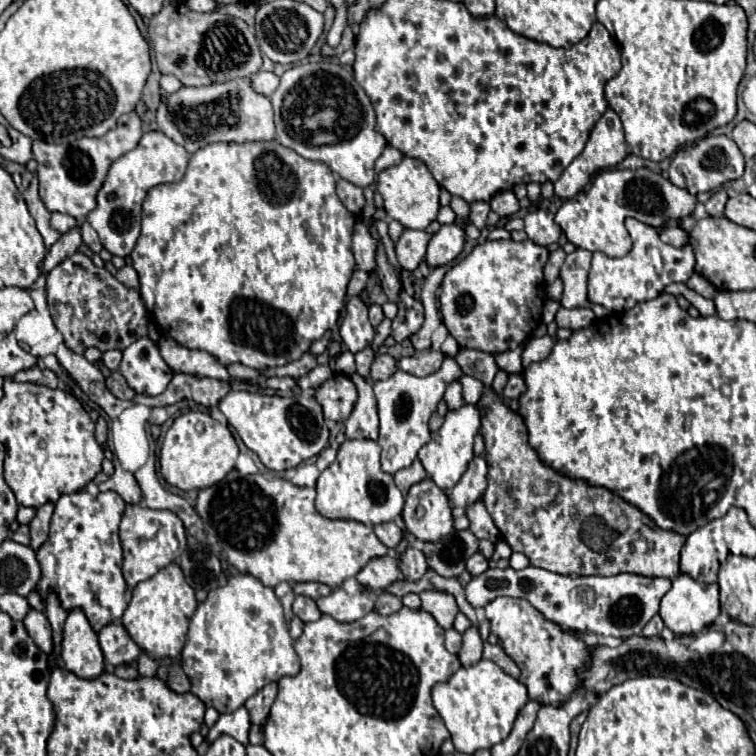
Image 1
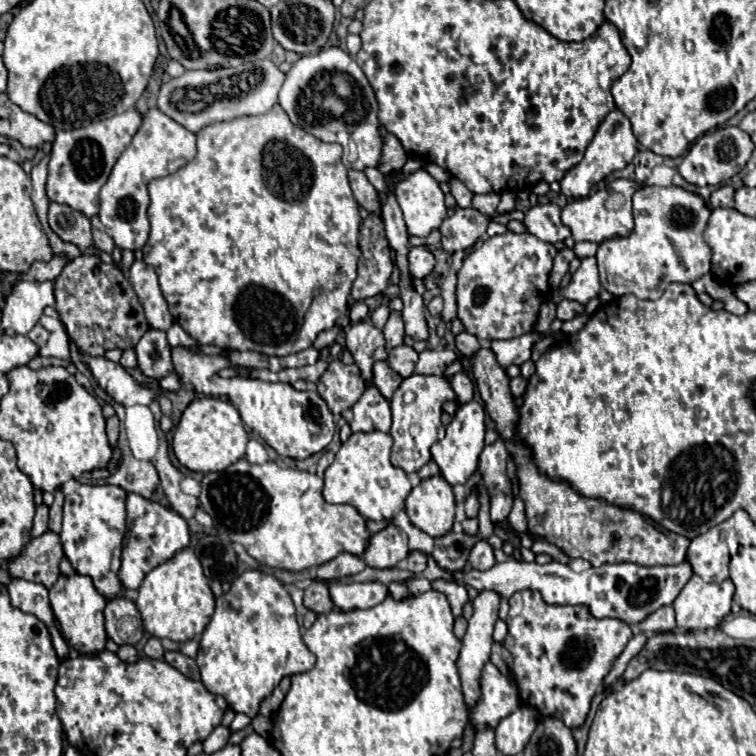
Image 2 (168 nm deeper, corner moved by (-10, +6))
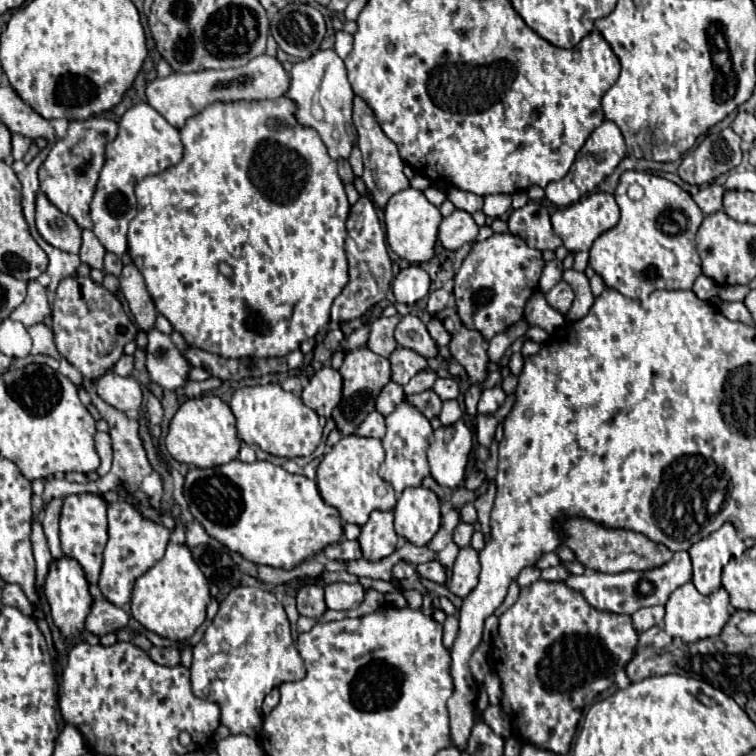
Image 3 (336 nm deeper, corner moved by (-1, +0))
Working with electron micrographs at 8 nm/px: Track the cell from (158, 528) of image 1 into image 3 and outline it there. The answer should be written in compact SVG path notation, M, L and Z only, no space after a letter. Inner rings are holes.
M119 499L117 503L111 503L107 507L107 521L109 521L109 531L107 531L109 541L105 545L99 589L109 603L123 607L131 599L131 591L137 577L141 577L147 569L151 569L165 555L165 547L169 543L171 531L165 529L163 525L157 525L145 519L125 499Z

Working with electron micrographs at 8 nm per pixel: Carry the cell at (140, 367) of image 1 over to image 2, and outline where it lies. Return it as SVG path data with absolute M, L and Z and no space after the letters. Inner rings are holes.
M148 329L146 335L134 347L138 357L138 369L150 379L162 379L174 371L172 347L166 341L164 331Z

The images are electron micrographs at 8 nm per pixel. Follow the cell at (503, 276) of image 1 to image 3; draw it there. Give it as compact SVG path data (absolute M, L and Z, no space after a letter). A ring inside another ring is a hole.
M493 233L489 239L477 241L455 275L453 295L461 321L469 329L477 329L487 341L503 333L523 319L523 307L537 291L543 265L541 251L527 247L523 239L511 233Z

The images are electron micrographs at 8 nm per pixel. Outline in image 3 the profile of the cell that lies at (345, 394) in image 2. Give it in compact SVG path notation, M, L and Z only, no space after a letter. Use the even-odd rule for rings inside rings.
M323 367L309 379L309 383L301 393L301 399L319 417L329 417L331 411L341 401L341 391L343 391L343 379L339 371L331 367Z

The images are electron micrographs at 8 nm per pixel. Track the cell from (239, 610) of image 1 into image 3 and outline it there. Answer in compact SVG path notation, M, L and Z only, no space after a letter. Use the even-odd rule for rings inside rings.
M261 585L257 587L235 587L219 605L219 613L215 621L207 627L203 639L193 649L193 663L191 663L191 685L193 693L199 699L207 699L219 705L221 709L221 725L225 725L233 735L251 735L253 739L259 737L263 725L261 705L265 695L281 683L287 681L301 681L305 677L305 665L301 655L297 653L289 629L289 619L285 615L282 600L285 594L273 593L274 585L265 591ZM221 641L227 641L231 647L239 647L241 643L247 645L245 655L233 655L221 651Z

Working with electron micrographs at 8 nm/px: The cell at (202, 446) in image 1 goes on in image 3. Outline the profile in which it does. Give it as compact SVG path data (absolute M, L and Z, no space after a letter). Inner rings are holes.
M215 395L187 399L171 419L169 433L165 437L167 451L173 459L201 469L233 461L239 453L239 443L241 441L235 431L235 417L229 405Z

